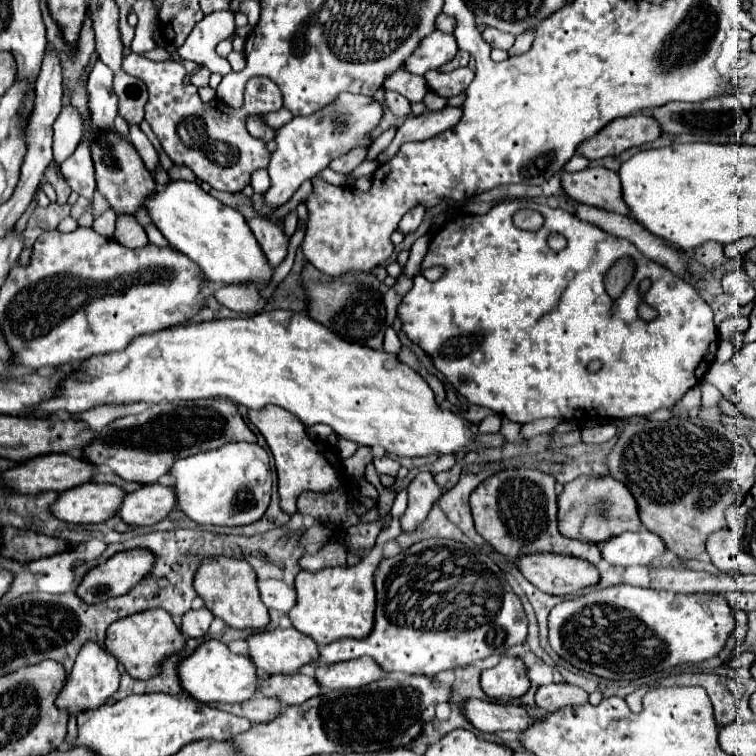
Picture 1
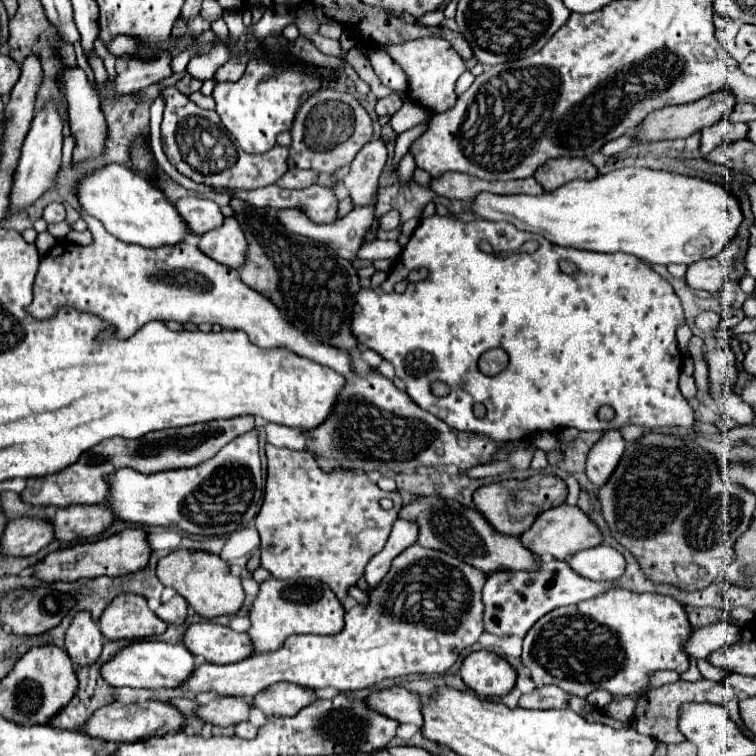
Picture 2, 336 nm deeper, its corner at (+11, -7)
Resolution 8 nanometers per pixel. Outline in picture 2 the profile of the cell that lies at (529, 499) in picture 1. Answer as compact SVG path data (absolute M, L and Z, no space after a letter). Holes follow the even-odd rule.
M534 474L522 480L510 478L510 480L482 486L480 490L474 492L474 508L492 524L496 532L508 536L520 536L534 524L538 514L562 504L564 500L566 500L564 480L550 474Z

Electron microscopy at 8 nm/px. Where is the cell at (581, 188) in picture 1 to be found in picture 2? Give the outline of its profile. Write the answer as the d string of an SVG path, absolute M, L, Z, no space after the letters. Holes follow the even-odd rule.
M586 158L548 160L534 174L536 182L546 192L552 192L552 190L556 190L556 188L560 188L560 186L564 186L566 182L572 182L572 180L594 180L596 176L598 176L598 170Z

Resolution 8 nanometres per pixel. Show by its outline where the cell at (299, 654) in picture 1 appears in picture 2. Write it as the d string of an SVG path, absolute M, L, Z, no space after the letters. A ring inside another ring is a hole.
M214 622L192 624L184 634L184 646L196 658L212 664L234 664L256 654L248 634L238 634Z

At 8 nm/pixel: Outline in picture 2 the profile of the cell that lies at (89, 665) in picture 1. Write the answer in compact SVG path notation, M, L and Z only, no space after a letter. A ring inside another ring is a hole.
M78 612L66 632L66 652L78 666L96 664L102 652L102 632L88 612Z

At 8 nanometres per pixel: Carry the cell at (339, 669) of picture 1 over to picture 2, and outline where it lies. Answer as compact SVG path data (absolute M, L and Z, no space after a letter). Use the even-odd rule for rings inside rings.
M274 684L266 688L264 692L256 694L252 698L252 704L260 710L264 710L266 716L292 716L300 712L300 708L306 708L308 704L316 702L316 690L300 688L298 684Z

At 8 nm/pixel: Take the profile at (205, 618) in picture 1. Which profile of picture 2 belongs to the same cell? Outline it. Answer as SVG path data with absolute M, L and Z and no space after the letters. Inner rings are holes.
M174 596L170 602L162 604L156 610L156 616L168 624L184 624L186 616L188 616L188 604L182 596Z

